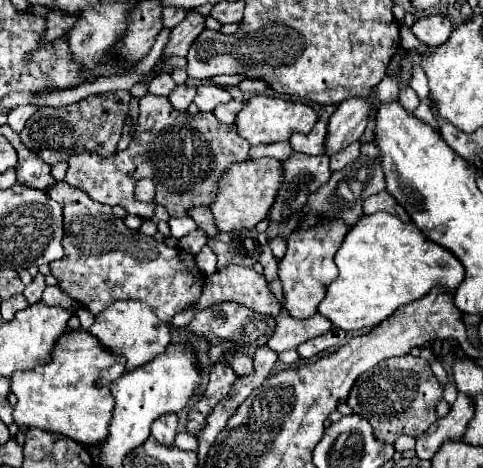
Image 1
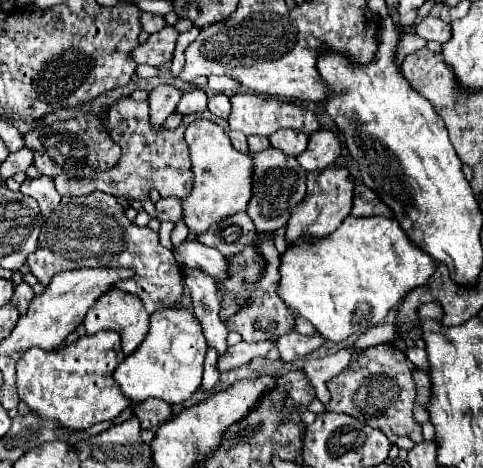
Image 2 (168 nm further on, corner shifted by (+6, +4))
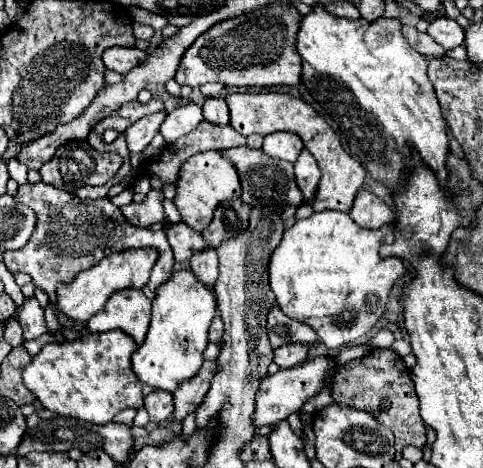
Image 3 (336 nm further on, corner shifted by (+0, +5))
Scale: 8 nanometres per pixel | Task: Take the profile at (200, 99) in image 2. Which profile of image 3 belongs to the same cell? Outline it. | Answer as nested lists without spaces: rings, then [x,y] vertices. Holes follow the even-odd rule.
[[[188,101],[166,115],[166,121],[160,127],[160,133],[164,135],[166,145],[170,145],[172,141],[176,141],[182,135],[190,133],[192,129],[196,129],[200,121],[202,121],[202,107],[194,101]]]

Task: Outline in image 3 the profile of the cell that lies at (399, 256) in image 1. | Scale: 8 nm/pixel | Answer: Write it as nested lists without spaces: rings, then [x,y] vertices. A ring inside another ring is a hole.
[[[320,211],[308,219],[296,221],[290,229],[284,231],[268,267],[270,287],[276,295],[276,303],[288,317],[310,325],[328,349],[340,349],[358,343],[382,317],[388,303],[386,299],[396,281],[406,277],[406,265],[400,257],[380,255],[380,247],[392,241],[394,223],[382,225],[380,229],[364,229],[356,225],[348,213],[342,211]]]

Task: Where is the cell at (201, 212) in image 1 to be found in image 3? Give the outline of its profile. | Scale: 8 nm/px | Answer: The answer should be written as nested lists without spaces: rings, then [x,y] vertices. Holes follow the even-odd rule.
[[[150,191],[142,203],[130,203],[122,207],[124,217],[132,221],[138,227],[150,227],[152,223],[164,223],[166,213],[164,213],[164,193],[162,191]]]

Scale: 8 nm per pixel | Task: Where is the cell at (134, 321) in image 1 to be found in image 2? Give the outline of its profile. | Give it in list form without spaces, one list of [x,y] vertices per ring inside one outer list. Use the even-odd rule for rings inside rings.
[[[112,288],[86,314],[84,328],[88,330],[116,330],[122,336],[124,354],[132,354],[148,334],[150,314],[138,296]]]

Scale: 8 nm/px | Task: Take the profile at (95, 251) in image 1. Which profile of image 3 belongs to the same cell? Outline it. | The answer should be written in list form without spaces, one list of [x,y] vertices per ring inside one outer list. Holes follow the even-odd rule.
[[[24,183],[18,187],[16,199],[26,203],[30,209],[36,211],[38,223],[36,229],[30,237],[30,241],[24,245],[24,249],[18,251],[6,251],[4,253],[4,263],[8,271],[12,273],[28,273],[32,277],[32,283],[36,287],[42,287],[50,301],[56,297],[56,285],[58,283],[68,283],[72,281],[80,271],[98,265],[106,255],[120,253],[126,249],[144,249],[152,247],[158,251],[158,261],[152,269],[150,281],[142,287],[144,295],[152,301],[156,297],[156,289],[160,283],[166,283],[172,275],[174,267],[174,255],[168,245],[168,237],[164,229],[160,231],[150,231],[146,227],[136,227],[132,225],[108,197],[102,199],[92,199],[92,201],[80,201],[72,193],[58,189],[48,183]]]

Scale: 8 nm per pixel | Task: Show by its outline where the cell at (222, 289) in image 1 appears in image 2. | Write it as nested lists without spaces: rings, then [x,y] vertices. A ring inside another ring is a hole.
[[[184,240],[182,244],[172,248],[172,254],[180,268],[198,268],[210,274],[212,278],[216,278],[216,282],[226,278],[226,272],[224,272],[226,256],[214,248],[202,246],[198,240]]]

